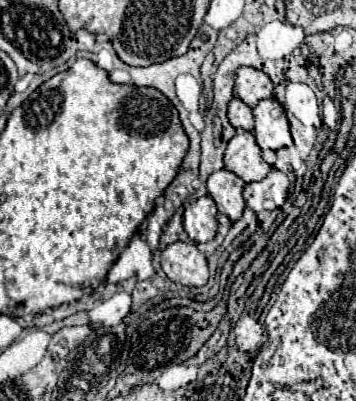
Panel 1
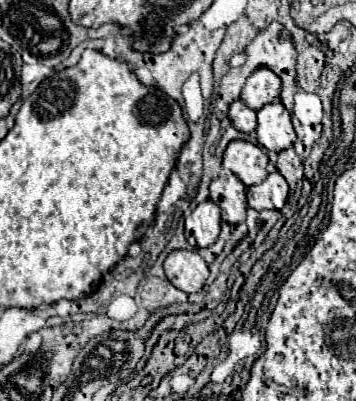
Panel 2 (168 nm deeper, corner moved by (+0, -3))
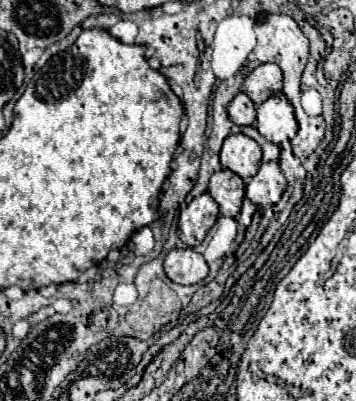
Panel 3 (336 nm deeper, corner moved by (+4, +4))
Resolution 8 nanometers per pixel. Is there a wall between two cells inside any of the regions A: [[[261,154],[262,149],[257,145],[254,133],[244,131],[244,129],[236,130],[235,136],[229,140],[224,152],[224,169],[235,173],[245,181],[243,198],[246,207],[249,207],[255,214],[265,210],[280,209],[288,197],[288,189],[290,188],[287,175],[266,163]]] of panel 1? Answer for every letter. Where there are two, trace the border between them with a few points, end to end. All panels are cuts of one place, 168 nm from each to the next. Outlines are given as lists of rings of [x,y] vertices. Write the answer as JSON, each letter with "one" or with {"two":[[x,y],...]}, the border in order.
{"A":{"two":[[274,168],[262,179],[246,183]]}}

